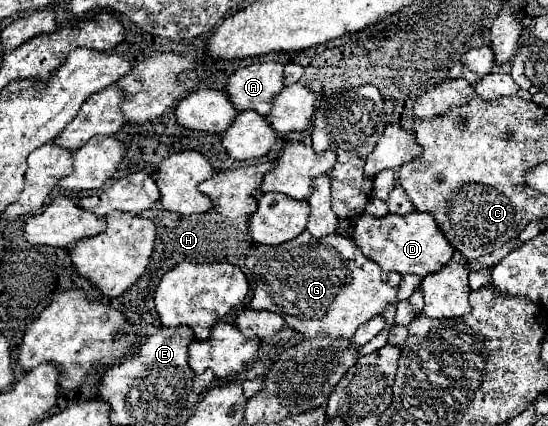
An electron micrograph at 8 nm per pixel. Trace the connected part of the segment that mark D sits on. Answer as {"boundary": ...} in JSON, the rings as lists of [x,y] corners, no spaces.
{"boundary":[[[412,211],[410,215],[386,215],[386,217],[372,217],[360,215],[350,219],[352,221],[352,239],[362,249],[366,257],[376,261],[386,273],[414,273],[414,275],[428,275],[440,271],[452,259],[452,245],[446,241],[438,223],[430,213]]]}

